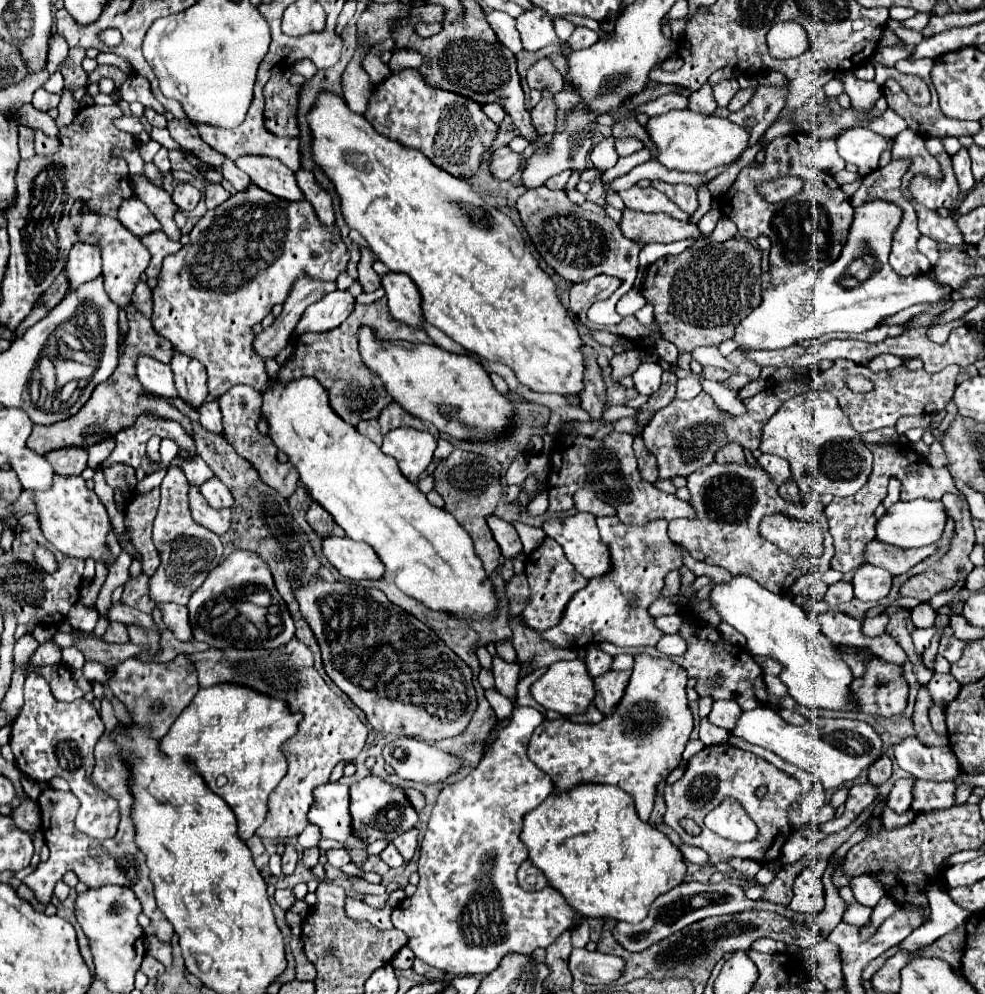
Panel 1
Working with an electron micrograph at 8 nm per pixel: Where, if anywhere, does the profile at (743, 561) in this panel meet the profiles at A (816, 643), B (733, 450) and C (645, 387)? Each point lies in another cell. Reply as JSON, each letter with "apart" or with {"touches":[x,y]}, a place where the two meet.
{"A":{"touches":[759,583]},"B":{"touches":[728,462]},"C":"apart"}

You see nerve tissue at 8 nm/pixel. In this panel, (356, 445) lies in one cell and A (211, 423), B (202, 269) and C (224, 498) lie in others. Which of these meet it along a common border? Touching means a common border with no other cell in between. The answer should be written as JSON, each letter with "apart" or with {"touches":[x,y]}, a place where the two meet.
{"A":"apart","B":{"touches":[265,370]},"C":"apart"}

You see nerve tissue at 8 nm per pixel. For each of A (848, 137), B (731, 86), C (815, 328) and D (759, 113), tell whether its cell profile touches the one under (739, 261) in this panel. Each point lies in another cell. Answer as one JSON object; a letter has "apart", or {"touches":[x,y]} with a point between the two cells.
{"A":"apart","B":"apart","C":{"touches":[753,308]},"D":"apart"}

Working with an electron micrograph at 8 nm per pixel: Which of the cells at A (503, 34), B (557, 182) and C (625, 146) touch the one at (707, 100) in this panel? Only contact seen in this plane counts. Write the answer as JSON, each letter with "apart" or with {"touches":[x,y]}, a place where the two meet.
{"A":"apart","B":"apart","C":"apart"}

